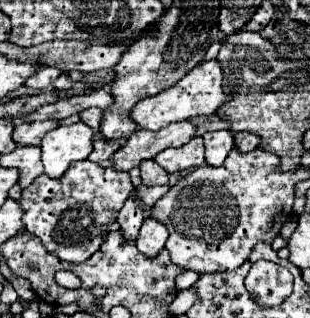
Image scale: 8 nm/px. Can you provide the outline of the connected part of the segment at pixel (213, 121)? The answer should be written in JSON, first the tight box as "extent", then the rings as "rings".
{"extent":[193,114,229,136],"rings":[[[213,114],[213,116],[199,116],[193,122],[195,122],[195,132],[199,136],[205,134],[207,130],[223,130],[223,128],[229,128],[229,124],[225,120],[219,120],[217,114]]]}

